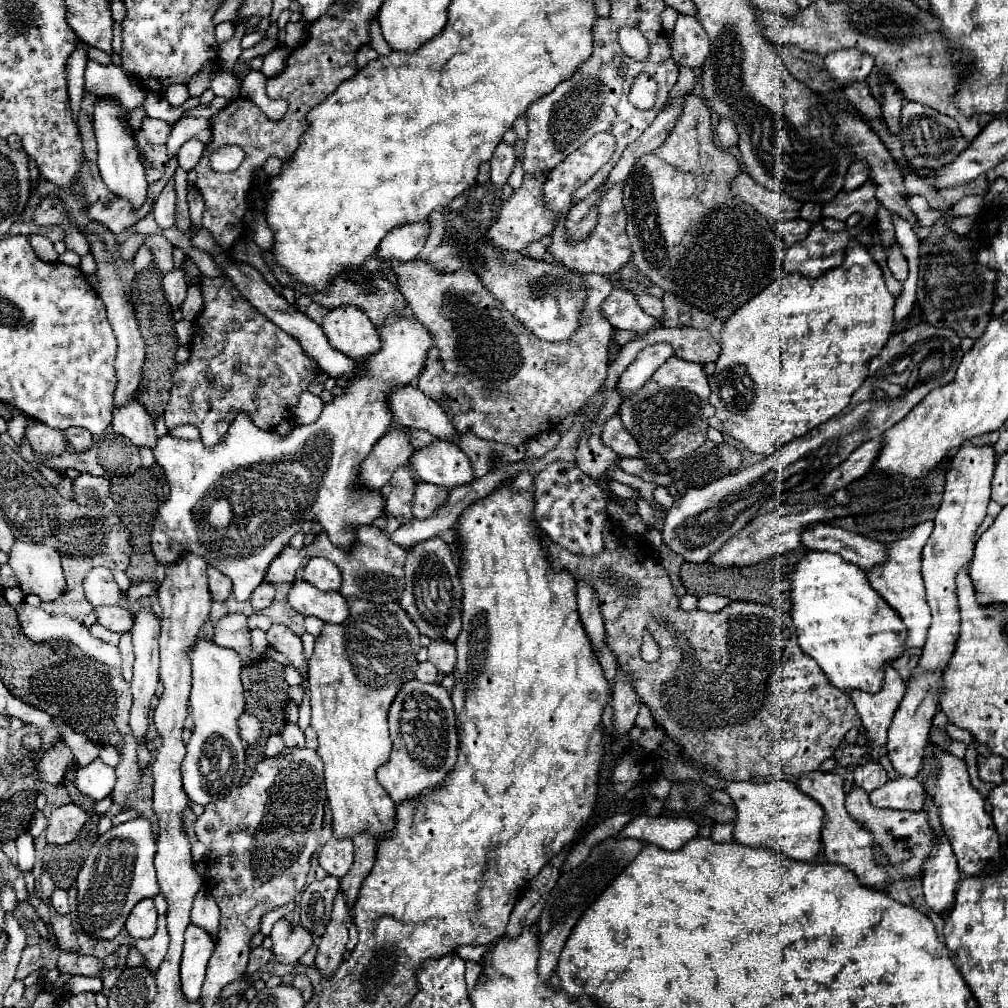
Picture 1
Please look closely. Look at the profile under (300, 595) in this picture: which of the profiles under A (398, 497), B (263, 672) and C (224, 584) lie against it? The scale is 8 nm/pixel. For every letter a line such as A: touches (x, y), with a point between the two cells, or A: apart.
A: apart
B: apart
C: apart

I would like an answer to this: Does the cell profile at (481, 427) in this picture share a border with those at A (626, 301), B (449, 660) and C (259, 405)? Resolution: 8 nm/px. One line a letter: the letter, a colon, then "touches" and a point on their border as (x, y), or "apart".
A: touches (601, 311)
B: apart
C: apart

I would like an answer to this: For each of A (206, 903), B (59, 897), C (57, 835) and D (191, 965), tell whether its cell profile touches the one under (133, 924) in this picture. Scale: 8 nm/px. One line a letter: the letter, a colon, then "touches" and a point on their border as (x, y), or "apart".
A: apart
B: apart
C: apart
D: apart

